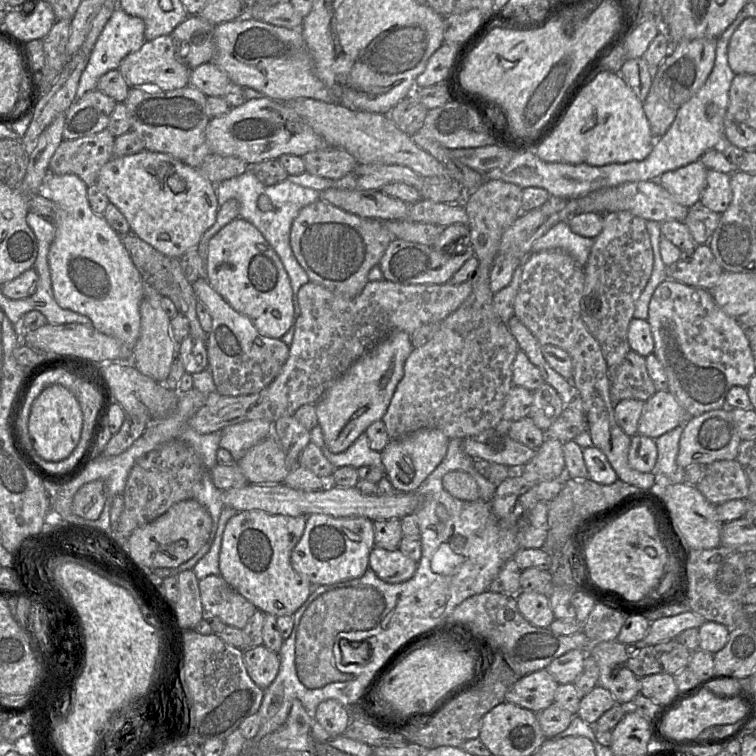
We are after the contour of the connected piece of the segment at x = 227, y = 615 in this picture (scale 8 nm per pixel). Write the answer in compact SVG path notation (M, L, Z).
M208 575L199 580L199 589L204 611L218 617L227 626L243 629L257 610L221 575Z

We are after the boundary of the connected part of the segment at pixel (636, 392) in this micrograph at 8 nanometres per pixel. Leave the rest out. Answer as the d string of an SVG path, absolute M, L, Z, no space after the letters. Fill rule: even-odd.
M630 350L616 369L611 384L611 399L618 403L624 399L647 401L656 393L650 378L646 359Z

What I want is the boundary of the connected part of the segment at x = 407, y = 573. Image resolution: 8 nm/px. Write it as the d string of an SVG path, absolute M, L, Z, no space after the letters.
M374 546L369 555L369 567L387 583L401 583L413 577L418 562L404 555L399 549L386 550Z

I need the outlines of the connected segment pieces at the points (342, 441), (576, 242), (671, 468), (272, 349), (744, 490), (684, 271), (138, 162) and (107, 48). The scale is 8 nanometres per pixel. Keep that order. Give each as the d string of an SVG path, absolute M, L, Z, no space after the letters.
M392 332L329 385L315 406L318 425L332 453L345 451L370 424L382 420L404 375L404 364L413 348L410 334Z
M562 221L536 240L528 255L545 250L562 250L571 255L580 266L585 267L593 243L594 238L575 234L568 221Z
M684 424L654 439L658 456L654 470L659 477L659 486L680 478L680 469L677 465L680 438L684 430Z
M203 276L192 283L197 299L205 304L212 317L212 327L206 338L207 369L211 372L216 391L223 396L249 395L261 391L279 374L289 355L289 346L281 339L262 335L244 315L234 310L209 284Z
M719 460L707 465L696 488L714 505L747 499L749 495L747 475L737 460Z
M708 244L697 245L691 260L678 260L666 269L667 279L706 290L715 286L723 272Z
M144 149L132 155L113 157L100 169L96 183L109 202L124 215L133 234L173 258L179 259L188 250L197 248L202 235L214 224L219 209L216 185L198 168L167 153Z
M117 7L104 26L89 55L89 61L79 79L76 99L82 97L88 91L97 89L97 83L101 76L110 70L118 69L123 58L138 51L146 42L144 32L145 23L143 19L131 16Z

